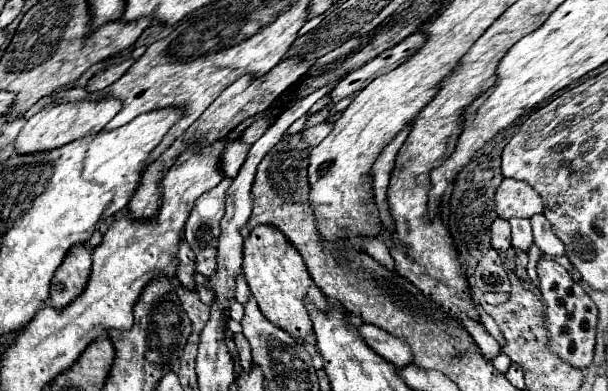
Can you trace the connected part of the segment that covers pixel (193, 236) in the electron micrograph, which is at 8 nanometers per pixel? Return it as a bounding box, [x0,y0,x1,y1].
[185,178,233,276]

